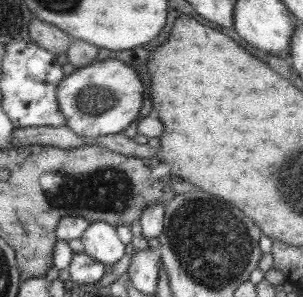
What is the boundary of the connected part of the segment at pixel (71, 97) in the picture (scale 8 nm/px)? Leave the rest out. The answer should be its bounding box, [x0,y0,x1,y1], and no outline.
[57,60,143,137]

